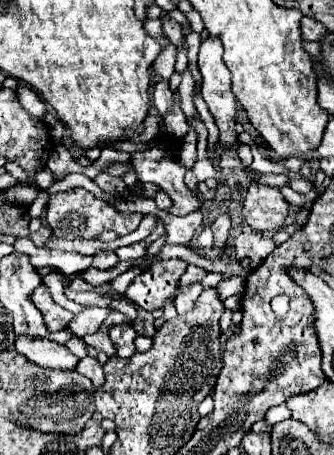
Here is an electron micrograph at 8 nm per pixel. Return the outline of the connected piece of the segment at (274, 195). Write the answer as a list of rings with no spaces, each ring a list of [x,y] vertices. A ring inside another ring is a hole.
[[[257,181],[251,183],[243,203],[243,217],[249,227],[257,231],[275,231],[283,227],[287,213],[289,203],[279,189]]]

